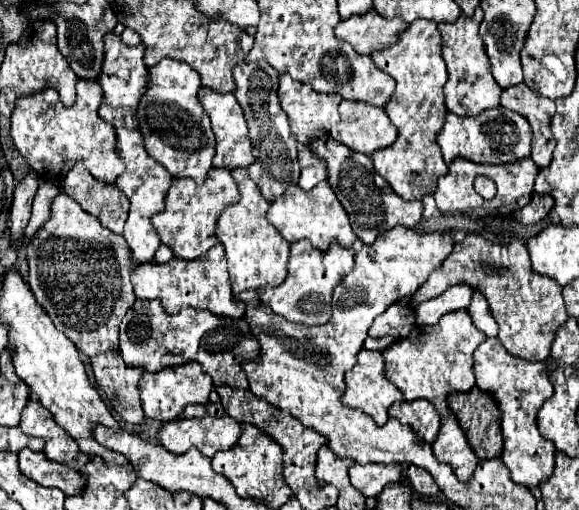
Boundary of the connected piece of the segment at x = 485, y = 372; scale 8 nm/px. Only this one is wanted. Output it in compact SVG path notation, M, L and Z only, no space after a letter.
M485 339L475 351L475 377L477 387L493 393L501 409L501 431L503 431L503 455L501 461L511 473L511 479L527 489L537 487L553 475L555 445L545 439L537 429L537 411L553 395L553 385L549 381L547 361L527 361L513 357L505 351L499 339Z

